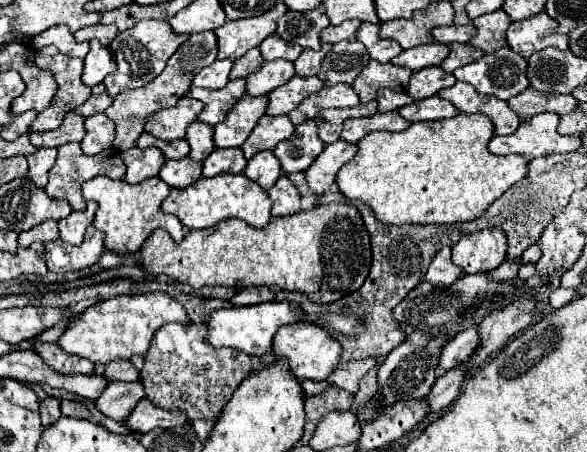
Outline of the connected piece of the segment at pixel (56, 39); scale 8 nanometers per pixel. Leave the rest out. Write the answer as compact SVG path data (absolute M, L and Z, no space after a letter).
M59 25L59 27L51 27L41 35L35 35L31 39L31 47L33 49L43 49L43 47L57 47L63 55L71 55L71 57L79 57L85 59L87 51L89 51L89 43L79 43L75 41L75 37L71 35L71 31L67 29L67 25Z

